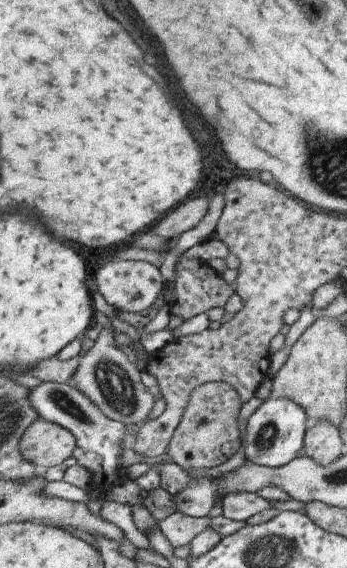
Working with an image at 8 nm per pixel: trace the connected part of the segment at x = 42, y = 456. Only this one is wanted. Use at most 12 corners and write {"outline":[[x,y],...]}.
{"outline":[[39,418],[21,440],[21,455],[40,476],[72,457],[76,437]]}

